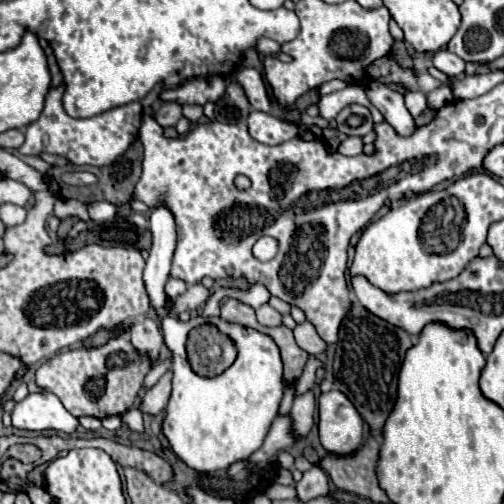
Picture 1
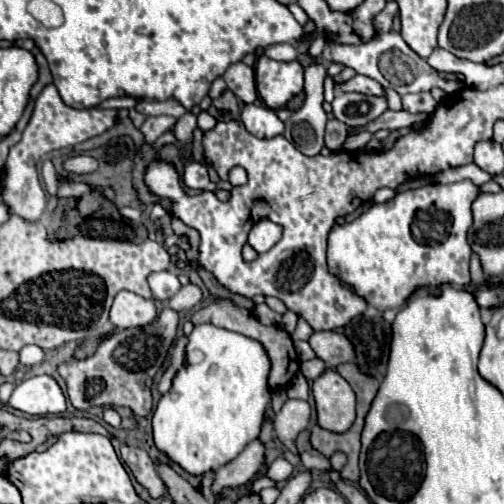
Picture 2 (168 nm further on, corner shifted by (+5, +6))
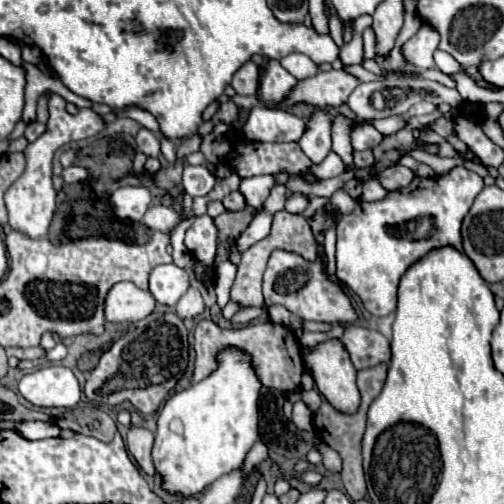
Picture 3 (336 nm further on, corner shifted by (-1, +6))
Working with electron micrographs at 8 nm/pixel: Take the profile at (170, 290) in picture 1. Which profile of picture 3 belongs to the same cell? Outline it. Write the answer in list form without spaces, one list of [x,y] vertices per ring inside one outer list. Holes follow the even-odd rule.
[[[176,264],[156,266],[150,274],[150,292],[156,302],[174,308],[178,298],[188,290],[188,274]]]

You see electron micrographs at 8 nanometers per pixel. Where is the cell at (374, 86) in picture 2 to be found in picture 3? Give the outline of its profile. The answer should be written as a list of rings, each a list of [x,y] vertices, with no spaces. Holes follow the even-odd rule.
[[[330,70],[330,72],[318,72],[312,78],[300,80],[298,86],[292,90],[286,106],[296,102],[306,102],[312,106],[332,106],[338,108],[346,102],[346,98],[352,94],[352,90],[360,84],[360,80],[346,70]]]

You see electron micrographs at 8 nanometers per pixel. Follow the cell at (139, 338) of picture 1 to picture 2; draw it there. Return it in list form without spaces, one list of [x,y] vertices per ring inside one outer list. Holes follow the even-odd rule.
[[[120,290],[120,294],[116,294],[112,310],[110,310],[110,322],[116,328],[146,326],[154,318],[156,318],[154,300],[140,298],[138,294],[132,294],[130,290]]]

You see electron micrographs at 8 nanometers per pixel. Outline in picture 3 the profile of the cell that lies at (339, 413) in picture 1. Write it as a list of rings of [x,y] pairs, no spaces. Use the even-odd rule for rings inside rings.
[[[330,340],[330,342],[314,346],[314,352],[304,354],[304,362],[312,370],[318,392],[332,404],[334,410],[338,410],[342,414],[354,414],[358,410],[360,392],[356,386],[356,368],[352,366],[340,340]]]

